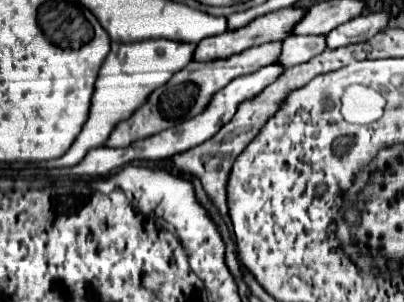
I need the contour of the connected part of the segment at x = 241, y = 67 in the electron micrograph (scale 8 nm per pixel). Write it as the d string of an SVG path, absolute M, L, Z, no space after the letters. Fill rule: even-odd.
M266 42L262 46L254 46L248 48L244 52L232 54L230 58L222 58L222 60L210 60L210 62L196 62L192 60L184 70L180 70L178 74L174 74L174 78L170 78L170 82L166 82L164 86L160 86L158 90L152 92L152 98L146 100L146 104L142 108L136 110L136 114L132 114L128 120L120 122L114 132L110 134L106 146L114 146L114 148L124 148L140 138L148 138L152 134L158 134L166 128L172 128L188 118L198 116L200 112L204 112L204 108L208 106L210 98L214 96L214 92L218 92L220 88L224 88L230 80L244 76L244 74L252 74L258 68L276 62L278 54L282 52L282 42Z

